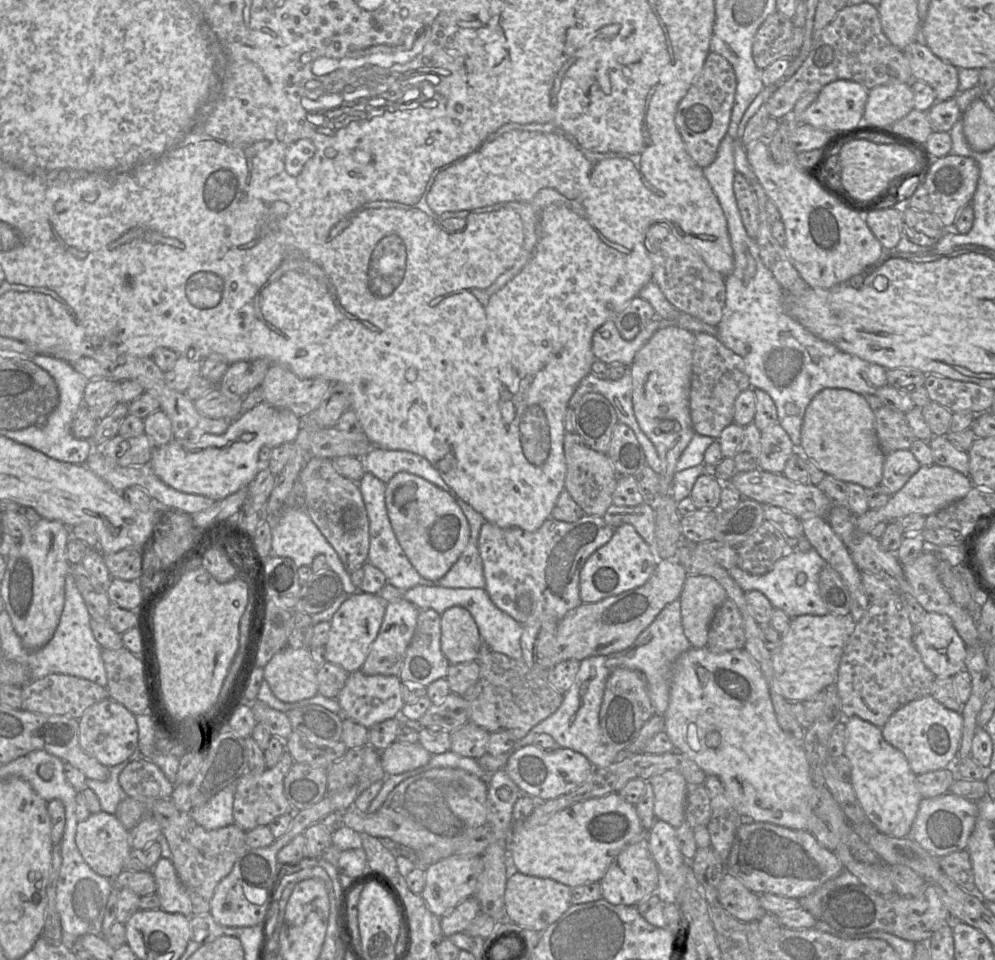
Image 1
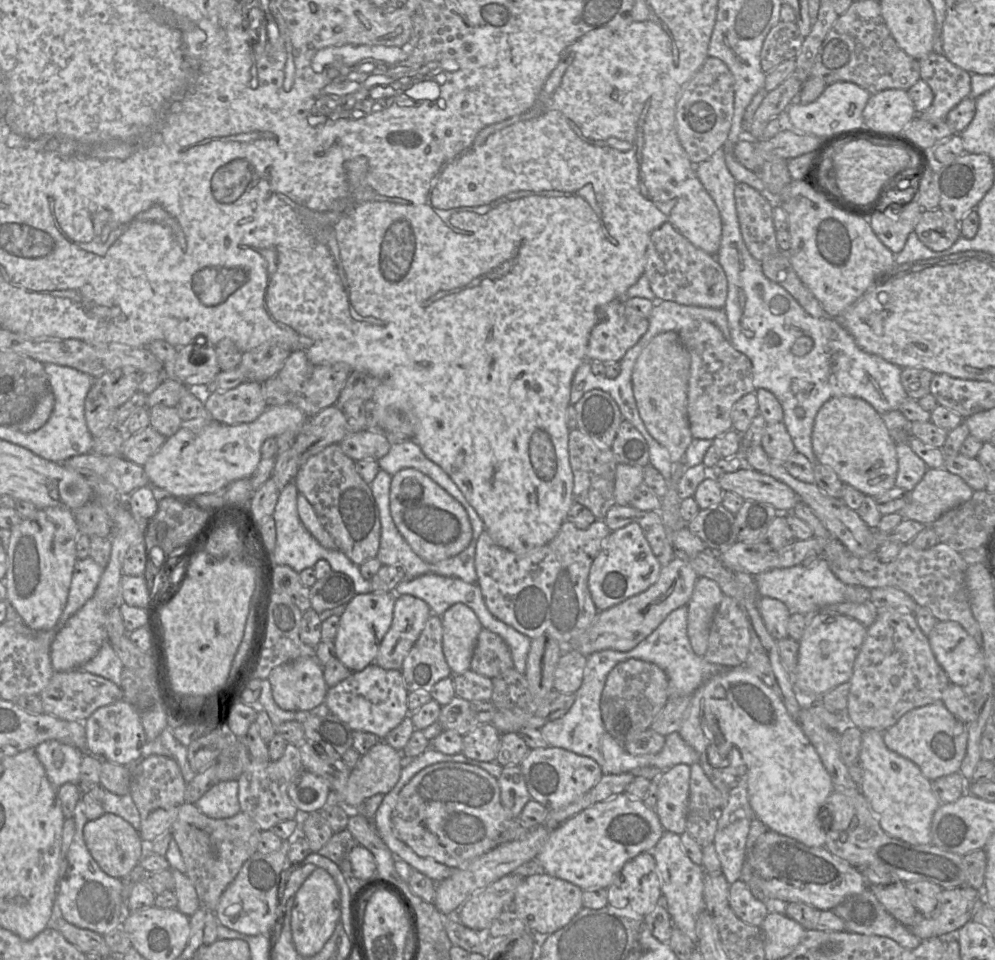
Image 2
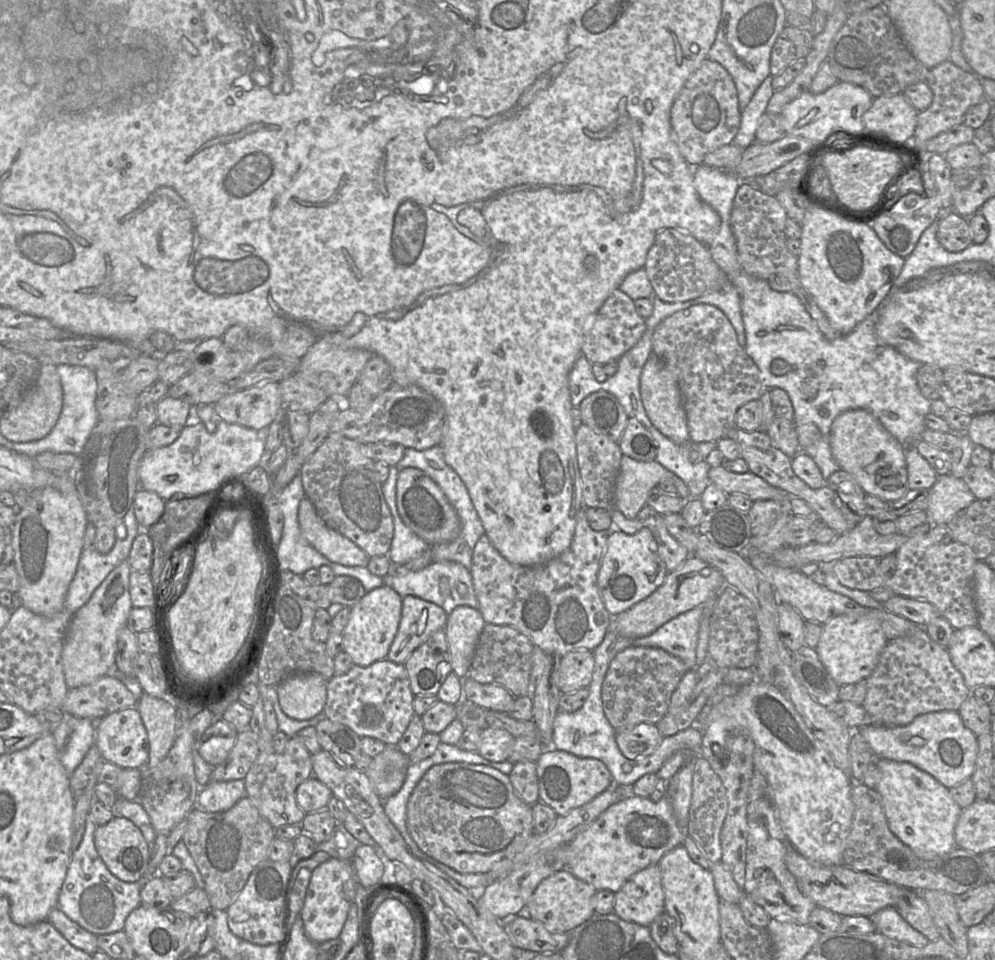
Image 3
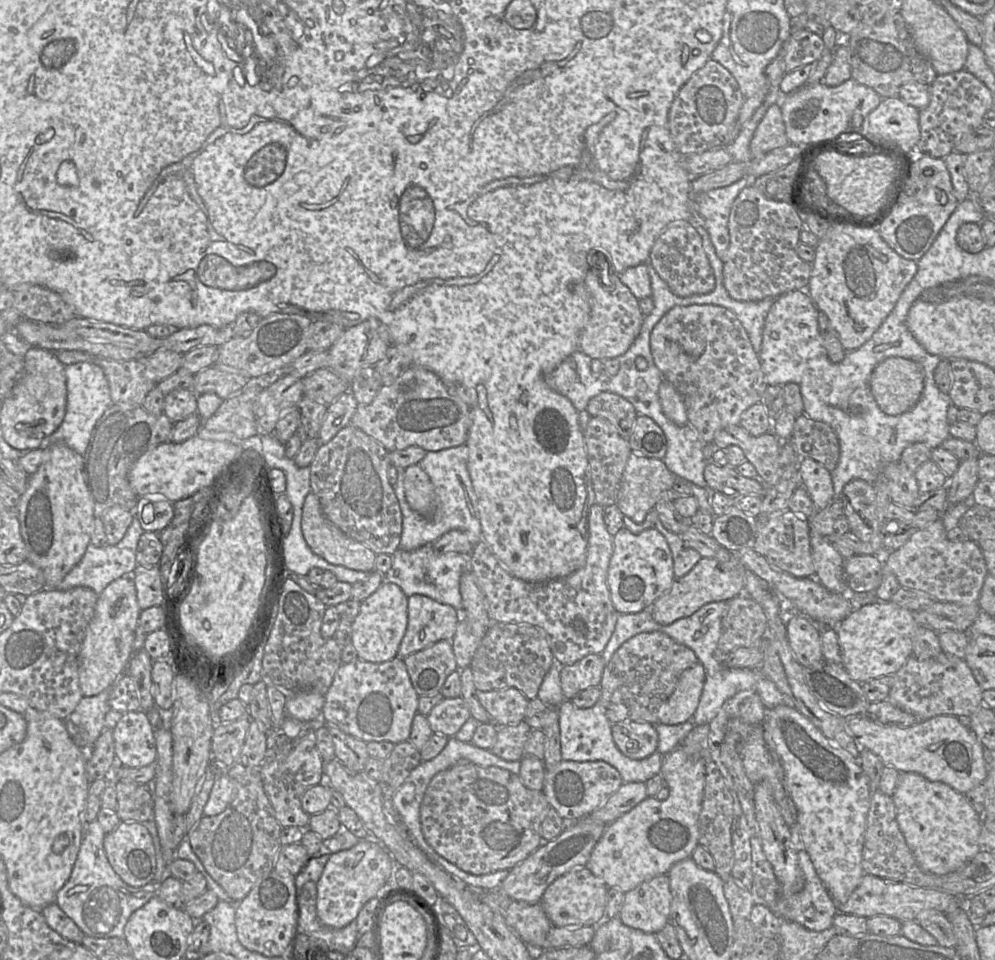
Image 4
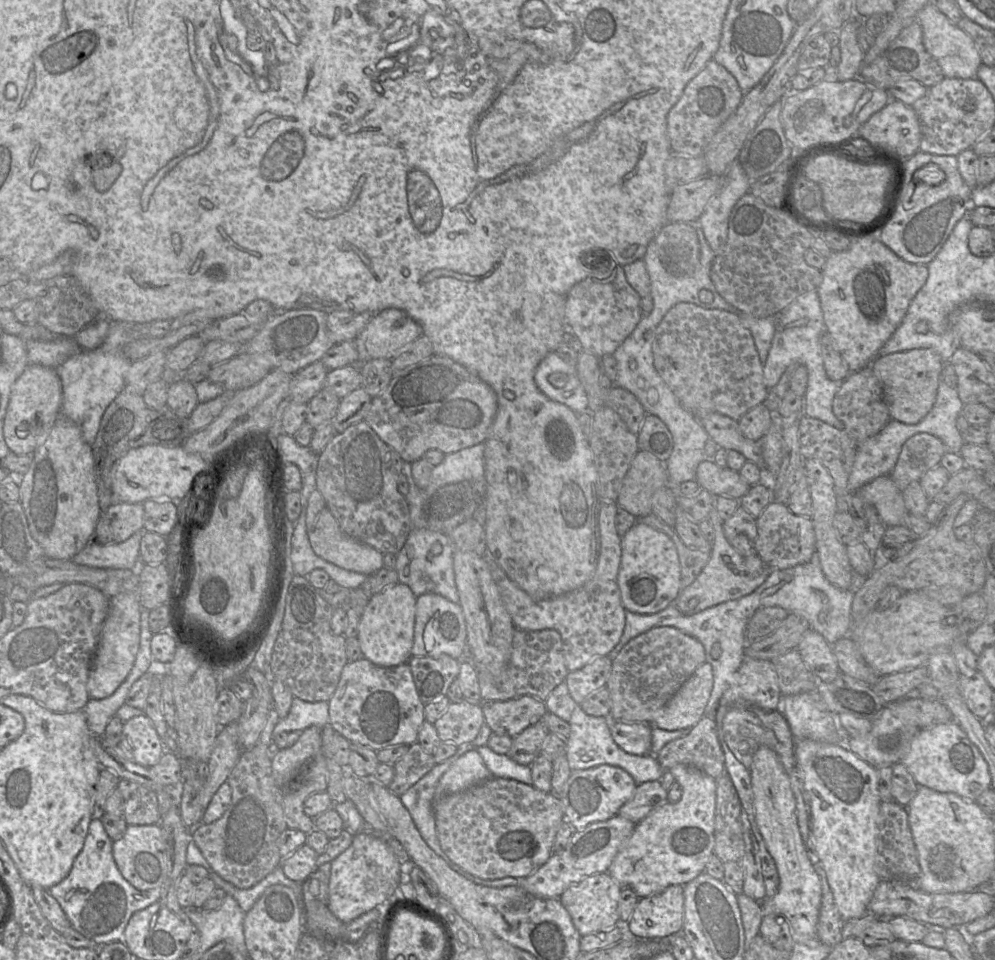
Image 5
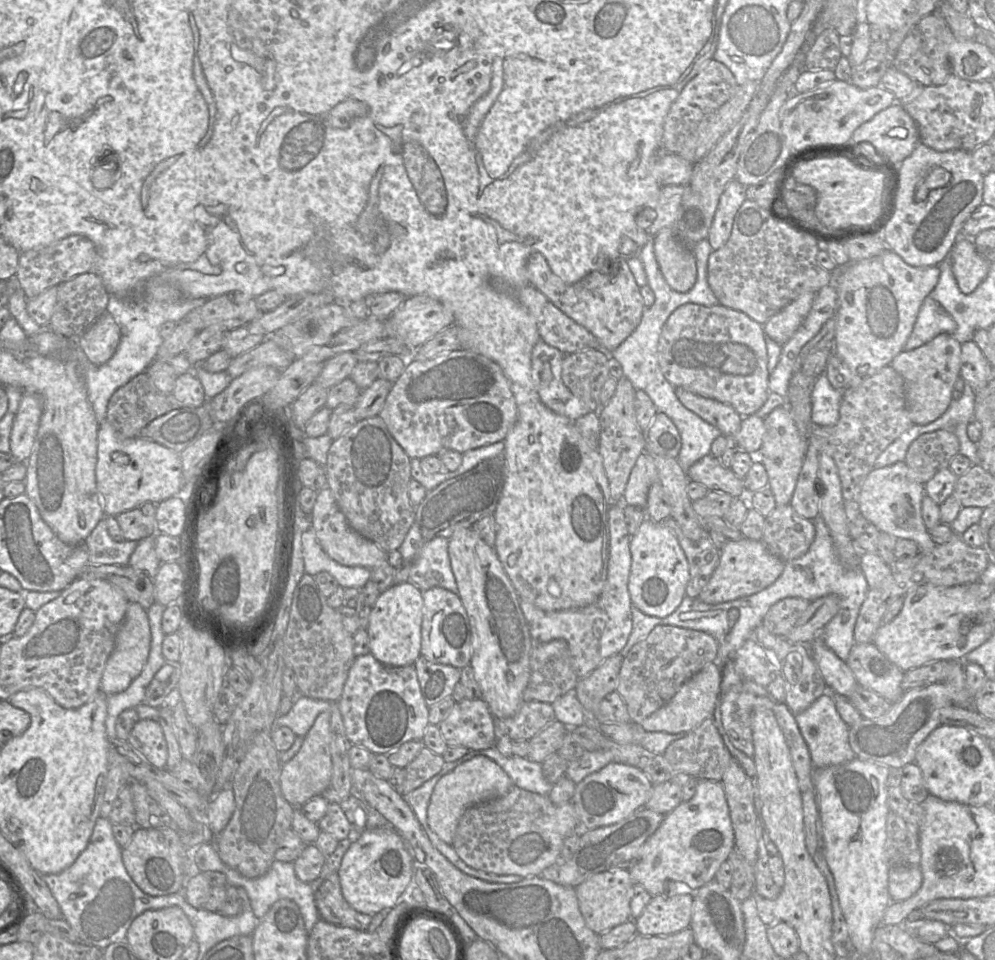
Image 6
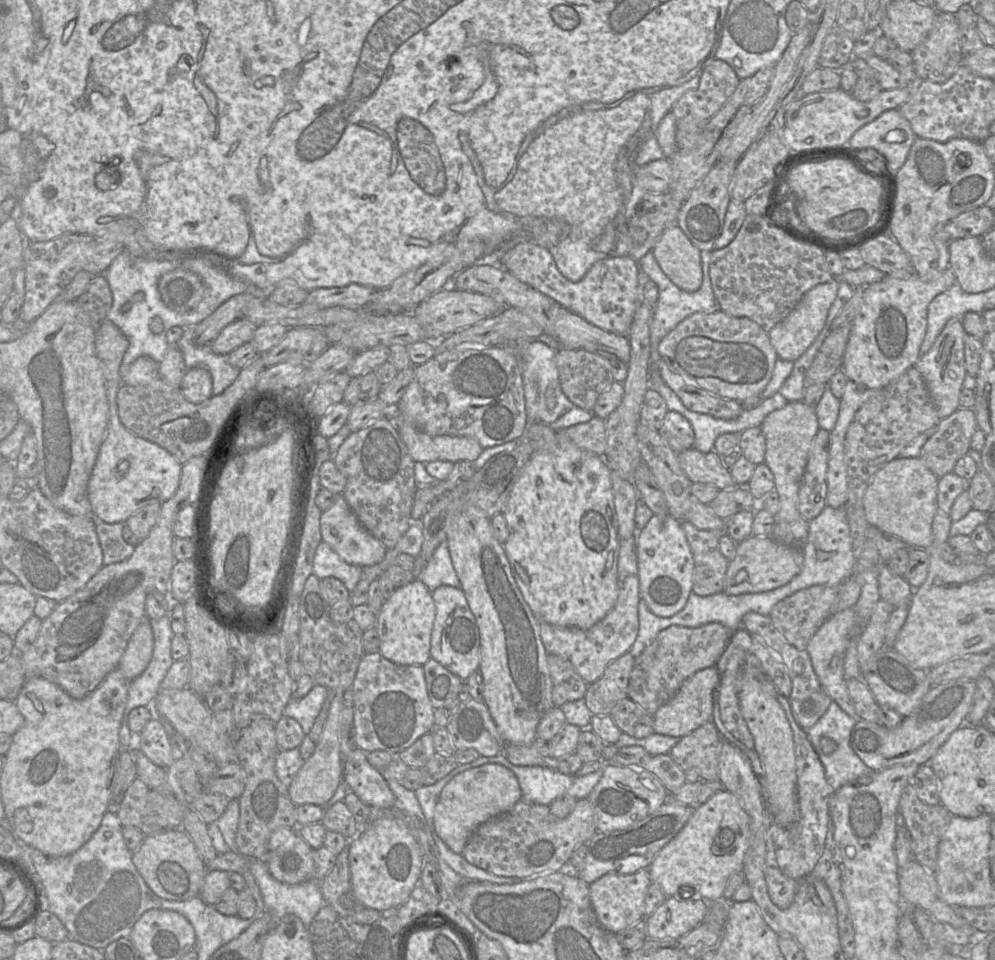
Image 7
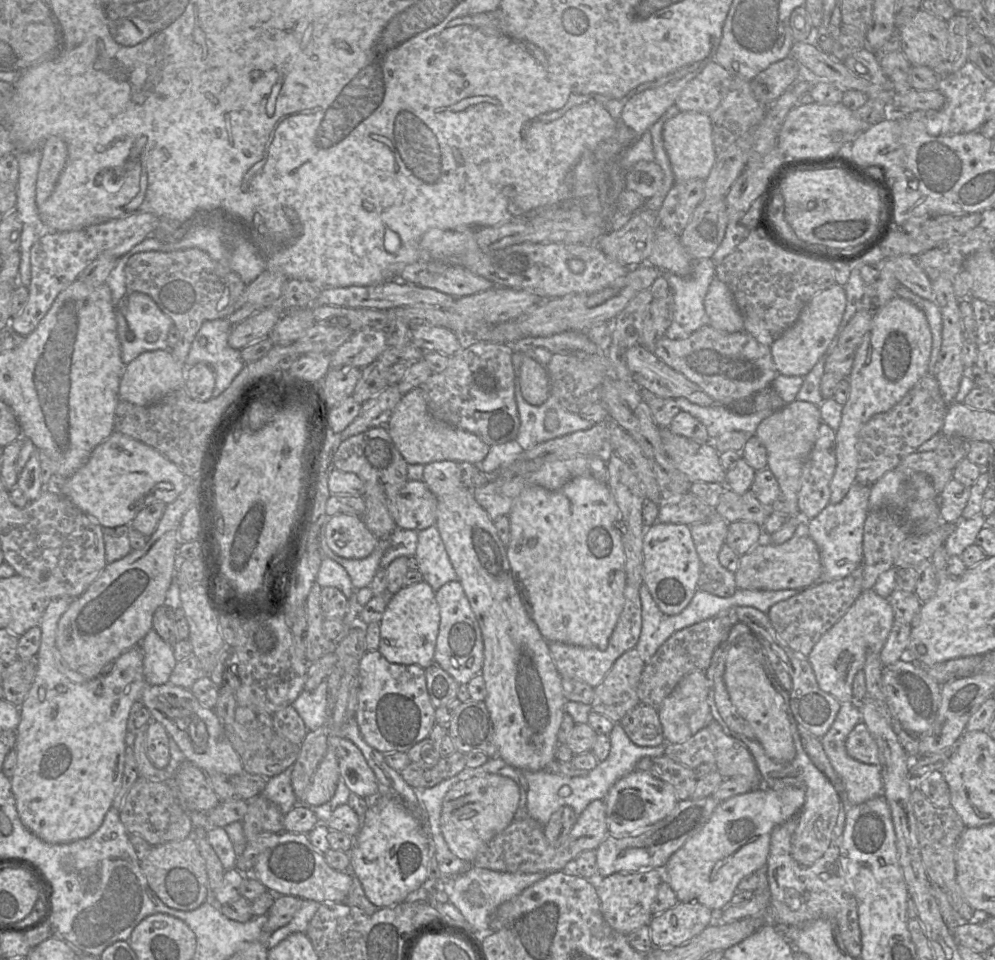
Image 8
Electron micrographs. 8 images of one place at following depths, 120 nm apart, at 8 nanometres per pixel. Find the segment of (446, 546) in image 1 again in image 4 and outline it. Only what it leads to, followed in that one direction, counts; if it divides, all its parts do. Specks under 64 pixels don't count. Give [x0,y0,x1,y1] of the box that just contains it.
[404,464,434,517]

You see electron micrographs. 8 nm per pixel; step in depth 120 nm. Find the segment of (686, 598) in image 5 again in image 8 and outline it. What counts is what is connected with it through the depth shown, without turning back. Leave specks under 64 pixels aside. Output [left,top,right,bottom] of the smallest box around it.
[734,533,822,590]

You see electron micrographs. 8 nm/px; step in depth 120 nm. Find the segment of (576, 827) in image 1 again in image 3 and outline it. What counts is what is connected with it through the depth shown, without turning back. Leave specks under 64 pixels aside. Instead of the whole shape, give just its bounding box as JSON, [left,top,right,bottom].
[563,794,686,893]

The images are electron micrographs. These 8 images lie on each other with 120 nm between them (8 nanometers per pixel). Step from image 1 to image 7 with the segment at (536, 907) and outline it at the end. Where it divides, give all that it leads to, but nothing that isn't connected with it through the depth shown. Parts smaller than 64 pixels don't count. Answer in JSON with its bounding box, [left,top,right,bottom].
[589,869,651,934]

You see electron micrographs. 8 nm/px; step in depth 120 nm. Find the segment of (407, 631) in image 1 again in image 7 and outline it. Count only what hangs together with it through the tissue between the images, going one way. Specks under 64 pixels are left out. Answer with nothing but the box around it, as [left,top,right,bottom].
[430,585,480,680]

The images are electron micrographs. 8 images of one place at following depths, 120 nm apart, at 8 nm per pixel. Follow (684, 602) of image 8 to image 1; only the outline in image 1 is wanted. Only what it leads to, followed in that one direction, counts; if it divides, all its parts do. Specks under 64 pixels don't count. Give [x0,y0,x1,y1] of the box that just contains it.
[580,524,657,604]

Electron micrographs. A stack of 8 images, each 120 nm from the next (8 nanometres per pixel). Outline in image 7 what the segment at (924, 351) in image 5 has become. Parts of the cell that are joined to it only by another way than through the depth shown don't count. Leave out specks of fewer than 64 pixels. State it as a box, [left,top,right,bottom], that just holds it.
[915,318,967,419]

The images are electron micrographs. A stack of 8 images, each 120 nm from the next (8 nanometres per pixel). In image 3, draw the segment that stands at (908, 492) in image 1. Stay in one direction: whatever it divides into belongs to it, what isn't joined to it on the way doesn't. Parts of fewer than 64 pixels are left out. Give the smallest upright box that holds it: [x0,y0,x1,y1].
[928,474,976,525]

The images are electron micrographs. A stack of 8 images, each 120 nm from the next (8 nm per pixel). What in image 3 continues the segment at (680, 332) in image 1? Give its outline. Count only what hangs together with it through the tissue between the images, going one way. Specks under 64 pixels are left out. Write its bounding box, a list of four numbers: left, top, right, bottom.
[640,352,690,444]

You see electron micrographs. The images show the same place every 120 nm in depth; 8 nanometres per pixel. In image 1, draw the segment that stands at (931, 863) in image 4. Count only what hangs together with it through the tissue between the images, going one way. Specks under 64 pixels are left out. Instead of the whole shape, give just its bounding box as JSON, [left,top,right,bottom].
[844,716,922,838]

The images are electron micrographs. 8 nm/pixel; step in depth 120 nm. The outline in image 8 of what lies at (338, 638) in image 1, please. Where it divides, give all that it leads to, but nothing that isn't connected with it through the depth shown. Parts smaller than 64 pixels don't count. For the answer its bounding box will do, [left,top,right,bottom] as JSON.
[378,581,440,669]

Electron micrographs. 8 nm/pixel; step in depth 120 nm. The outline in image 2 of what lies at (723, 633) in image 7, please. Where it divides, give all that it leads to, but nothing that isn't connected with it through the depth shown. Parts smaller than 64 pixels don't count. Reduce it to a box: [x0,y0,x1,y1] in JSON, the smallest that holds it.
[600,658,668,745]

